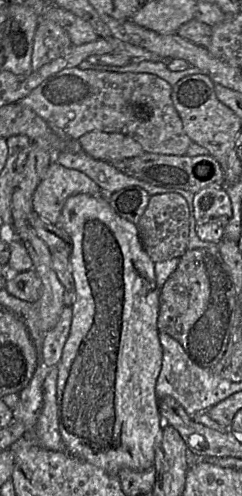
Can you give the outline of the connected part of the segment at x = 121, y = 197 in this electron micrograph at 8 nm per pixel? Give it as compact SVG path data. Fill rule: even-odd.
M131 186L110 194L107 200L119 216L137 224L144 214L150 198L150 194L144 189Z

